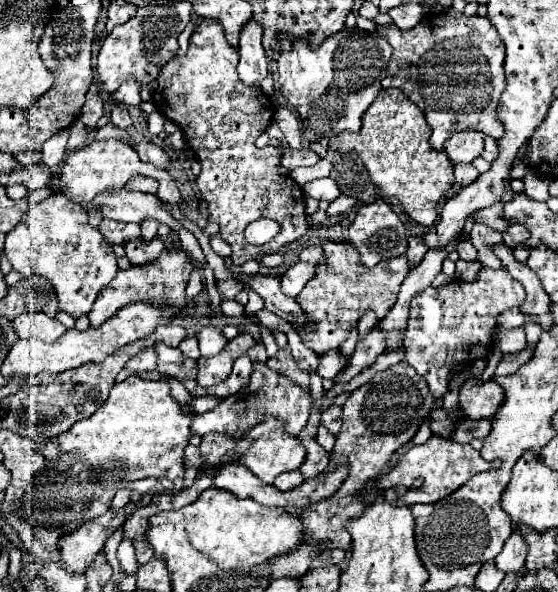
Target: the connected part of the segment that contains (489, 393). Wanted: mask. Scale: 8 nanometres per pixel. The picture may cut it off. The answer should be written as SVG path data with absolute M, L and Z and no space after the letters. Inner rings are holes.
M469 378L459 390L459 410L471 420L491 418L495 408L499 408L499 400L503 400L503 390L493 380L481 382Z

